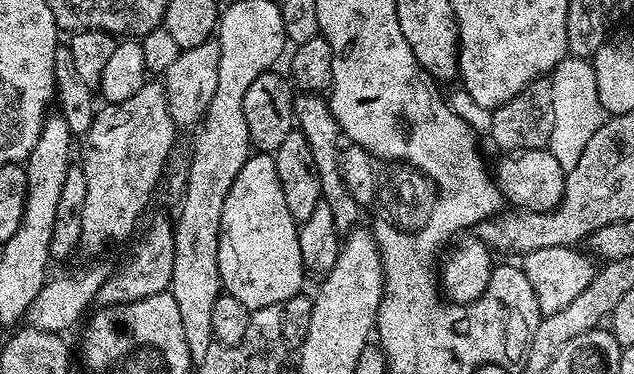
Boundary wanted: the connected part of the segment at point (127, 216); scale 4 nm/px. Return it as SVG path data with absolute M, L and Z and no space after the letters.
M148 81L133 97L120 103L103 103L95 112L93 125L87 130L83 147L81 166L85 173L85 209L81 213L81 239L79 246L85 252L95 255L102 249L103 243L117 243L136 234L135 226L163 175L163 166L167 163L167 154L175 143L177 128L171 120L167 94L162 82Z

